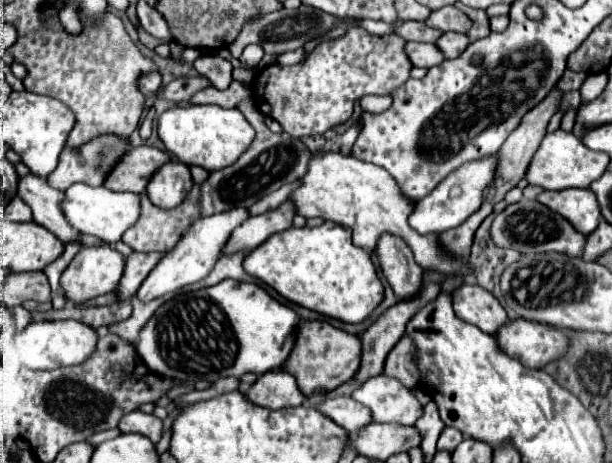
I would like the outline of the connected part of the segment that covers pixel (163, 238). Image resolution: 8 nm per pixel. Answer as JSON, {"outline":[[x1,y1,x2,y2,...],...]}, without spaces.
{"outline":[[194,185,192,191,190,191,190,195,186,195,186,203,182,203,182,205,170,209,170,211,154,207,150,203,150,199,146,195,142,195,142,213,140,213,140,219,138,219,136,225,132,225,124,233,122,241,128,243,134,251,144,251,144,253,146,251,162,251,164,253,164,251,170,251,178,243,178,239,182,237,182,233,186,231,186,227,190,223,194,223,194,219,198,219,198,185]]}

